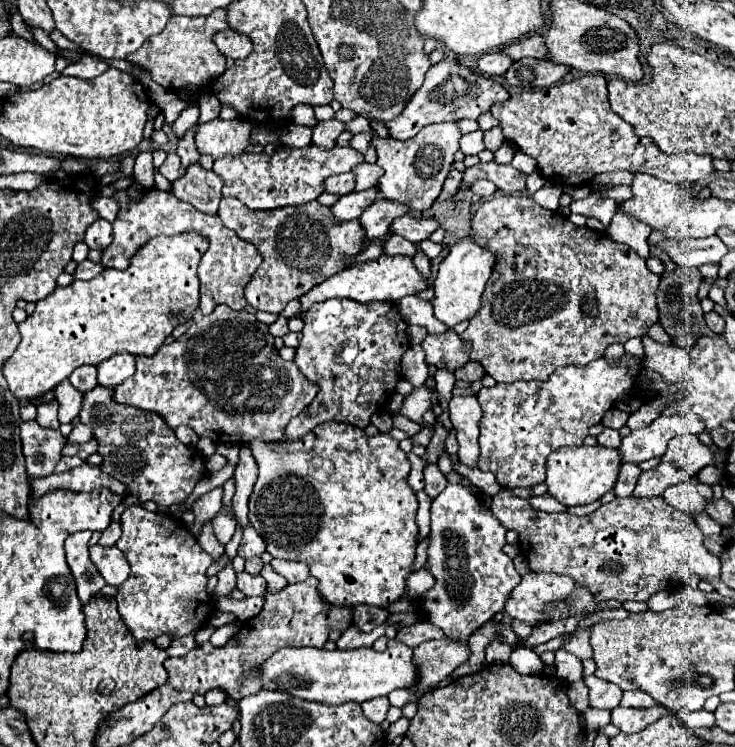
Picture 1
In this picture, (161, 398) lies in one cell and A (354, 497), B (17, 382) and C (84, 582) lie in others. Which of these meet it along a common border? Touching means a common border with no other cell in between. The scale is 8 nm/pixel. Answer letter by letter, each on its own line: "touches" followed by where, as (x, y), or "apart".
A: touches (263, 440)
B: touches (153, 354)
C: apart

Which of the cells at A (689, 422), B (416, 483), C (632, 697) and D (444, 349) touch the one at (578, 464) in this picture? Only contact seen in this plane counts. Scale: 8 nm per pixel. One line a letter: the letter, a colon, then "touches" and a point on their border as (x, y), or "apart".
A: touches (619, 455)
B: apart
C: apart
D: apart

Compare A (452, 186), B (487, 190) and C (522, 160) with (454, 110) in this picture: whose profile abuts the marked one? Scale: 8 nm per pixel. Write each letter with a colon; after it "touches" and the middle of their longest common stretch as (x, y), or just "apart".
A: apart
B: apart
C: apart

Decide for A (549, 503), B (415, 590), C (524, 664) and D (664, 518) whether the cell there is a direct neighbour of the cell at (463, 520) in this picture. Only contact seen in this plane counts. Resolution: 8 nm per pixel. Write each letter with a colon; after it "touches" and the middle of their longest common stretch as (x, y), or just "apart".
A: apart
B: touches (429, 586)
C: apart
D: touches (497, 519)

